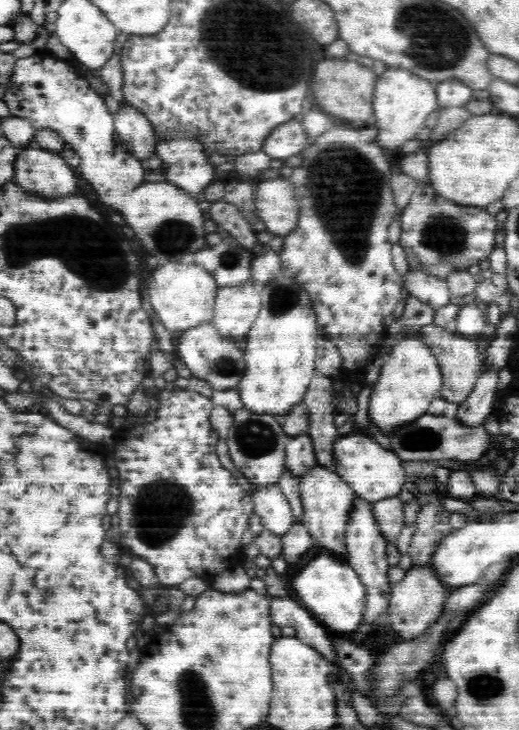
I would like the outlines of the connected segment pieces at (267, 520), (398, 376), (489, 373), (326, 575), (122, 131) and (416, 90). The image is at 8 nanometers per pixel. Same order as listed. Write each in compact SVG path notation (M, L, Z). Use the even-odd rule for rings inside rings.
M278 485L269 487L253 486L251 494L255 513L261 518L265 529L282 536L297 521L288 498Z
M406 335L389 353L369 401L369 419L386 435L426 414L430 402L439 395L443 386L440 365L434 352L414 335Z
M489 367L478 378L474 390L470 396L461 402L457 409L455 418L464 426L480 426L484 423L486 417L495 412L496 394L498 394L498 371Z
M325 551L313 559L296 576L288 579L294 600L307 609L330 632L357 632L363 622L362 608L366 606L365 586L352 566L342 557Z
M123 102L113 114L115 134L122 148L137 159L146 159L155 154L156 137L154 127L136 107Z
M388 68L384 74L380 74L375 82L373 92L373 114L376 116L375 128L378 129L376 142L382 150L396 150L410 139L414 139L420 129L424 128L426 118L430 112L438 110L438 95L436 95L435 83L414 74L414 71L402 70L402 68Z

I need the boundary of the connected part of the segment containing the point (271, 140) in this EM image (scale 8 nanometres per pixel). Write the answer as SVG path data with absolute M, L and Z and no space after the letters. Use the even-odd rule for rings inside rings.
M296 119L289 120L277 126L264 139L261 152L272 159L287 159L300 154L301 150L309 146L311 139L306 137L303 124Z

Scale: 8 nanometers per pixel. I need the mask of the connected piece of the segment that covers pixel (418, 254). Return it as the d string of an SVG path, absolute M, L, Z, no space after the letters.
M420 181L408 206L399 212L402 232L399 244L404 249L410 270L417 270L445 279L454 271L463 271L472 264L478 264L481 260L488 258L490 252L494 250L496 242L497 222L493 215L490 215L482 208L474 206L462 206L451 200L446 200L435 193L427 181Z

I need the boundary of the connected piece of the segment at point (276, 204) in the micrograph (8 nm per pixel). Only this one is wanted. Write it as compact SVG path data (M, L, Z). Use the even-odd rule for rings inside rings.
M286 177L258 184L255 211L268 232L283 238L294 233L302 213L293 193L293 184Z

